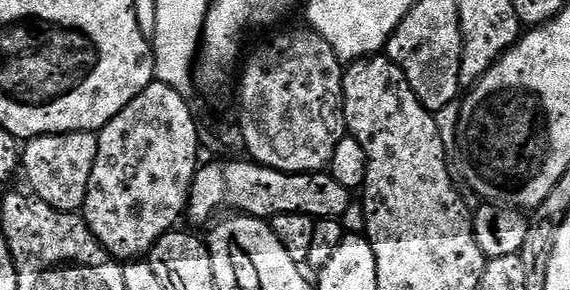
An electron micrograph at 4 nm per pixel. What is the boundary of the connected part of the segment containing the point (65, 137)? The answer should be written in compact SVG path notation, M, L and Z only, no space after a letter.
M47 133L44 137L30 138L21 149L21 173L31 184L30 192L57 211L79 213L89 191L89 175L93 175L98 146L99 138L95 133Z

